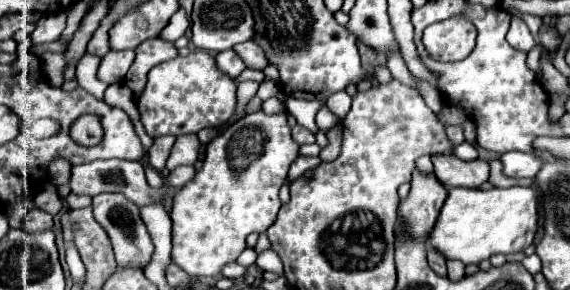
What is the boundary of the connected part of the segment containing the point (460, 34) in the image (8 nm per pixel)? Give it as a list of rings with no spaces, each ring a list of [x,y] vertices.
[[[462,17],[440,21],[426,27],[422,43],[432,59],[460,61],[468,57],[474,49],[476,27]]]

